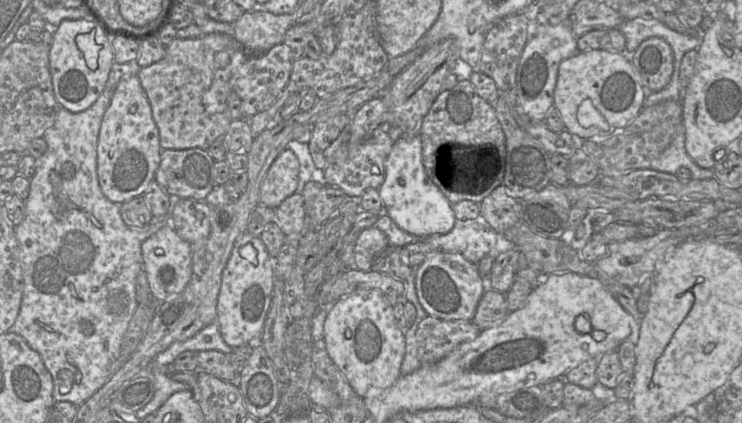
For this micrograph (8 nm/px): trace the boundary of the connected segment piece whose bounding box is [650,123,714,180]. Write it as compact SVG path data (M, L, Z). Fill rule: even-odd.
M683 123L678 127L670 145L650 164L653 170L674 175L680 167L687 168L691 173L691 178L695 180L714 178L711 169L699 167L687 154Z

